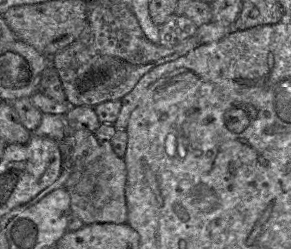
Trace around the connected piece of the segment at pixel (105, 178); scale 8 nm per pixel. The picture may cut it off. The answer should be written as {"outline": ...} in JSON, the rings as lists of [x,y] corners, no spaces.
{"outline":[[[70,130],[64,140],[69,144],[69,157],[63,159],[62,187],[70,196],[70,213],[84,225],[92,223],[126,223],[127,205],[125,185],[127,178],[123,158],[115,152],[106,152],[95,134],[87,130]]]}

